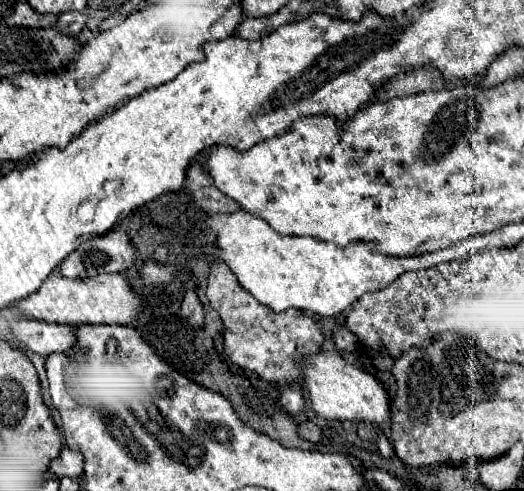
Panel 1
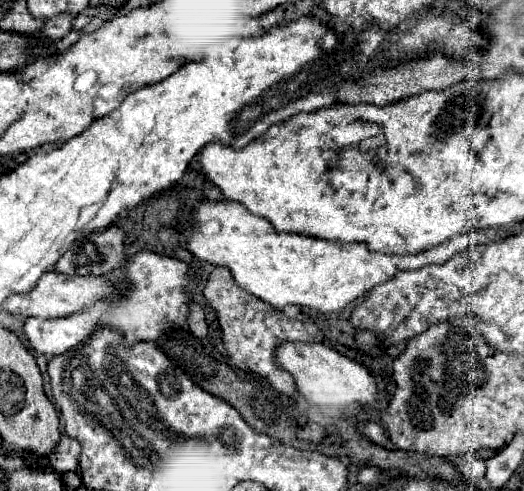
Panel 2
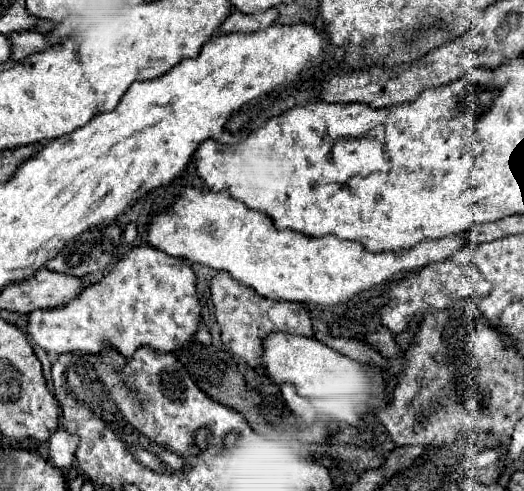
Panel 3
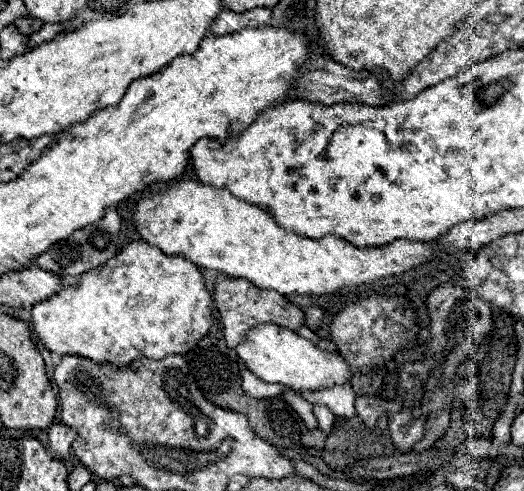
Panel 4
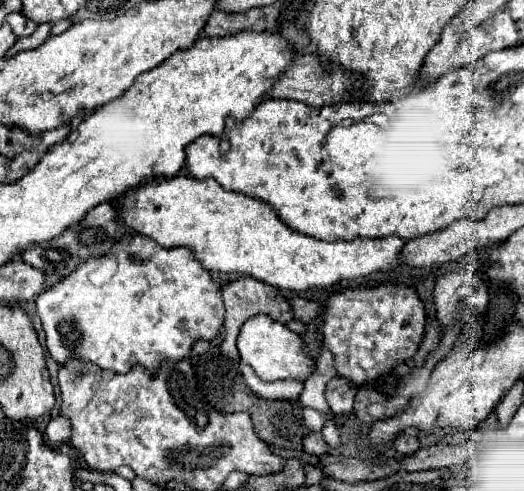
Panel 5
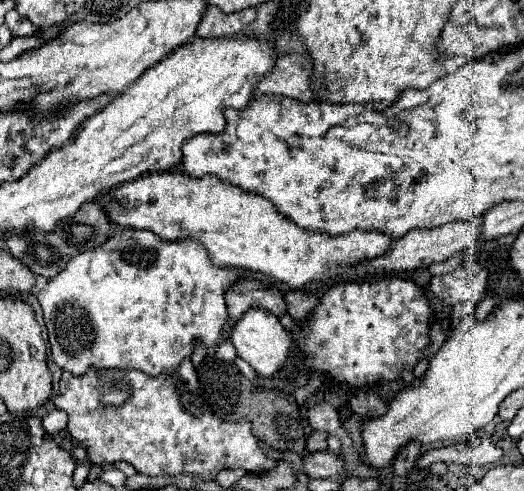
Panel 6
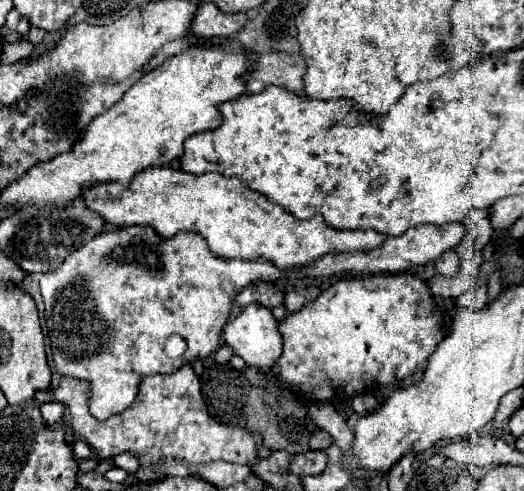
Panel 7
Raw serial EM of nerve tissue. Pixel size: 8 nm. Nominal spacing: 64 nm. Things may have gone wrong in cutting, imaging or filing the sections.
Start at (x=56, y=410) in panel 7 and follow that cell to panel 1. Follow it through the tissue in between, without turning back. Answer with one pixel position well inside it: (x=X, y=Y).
(x=70, y=465)

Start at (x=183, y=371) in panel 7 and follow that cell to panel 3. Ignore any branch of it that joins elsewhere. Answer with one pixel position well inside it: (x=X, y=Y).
(x=121, y=407)

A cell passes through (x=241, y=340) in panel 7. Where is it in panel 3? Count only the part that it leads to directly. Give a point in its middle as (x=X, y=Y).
(x=318, y=372)

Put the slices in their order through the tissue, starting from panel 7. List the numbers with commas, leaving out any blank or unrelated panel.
7, 6, 5, 4, 3, 2, 1

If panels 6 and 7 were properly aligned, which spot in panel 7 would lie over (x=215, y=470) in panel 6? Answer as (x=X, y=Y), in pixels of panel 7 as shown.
(x=215, y=470)

